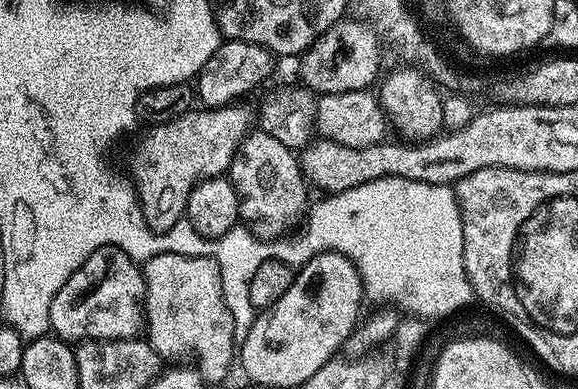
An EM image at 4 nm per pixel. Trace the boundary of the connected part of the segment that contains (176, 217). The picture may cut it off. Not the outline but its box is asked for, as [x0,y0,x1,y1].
[136,105,250,231]

